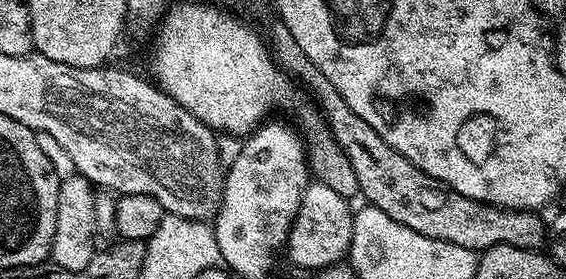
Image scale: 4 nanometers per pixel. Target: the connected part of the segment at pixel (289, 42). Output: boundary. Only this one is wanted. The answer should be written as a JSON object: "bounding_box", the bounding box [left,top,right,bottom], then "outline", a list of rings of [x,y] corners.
{"bounding_box":[268,22,548,254],"outline":[[[274,22],[270,36],[268,32],[268,47],[287,77],[310,91],[330,137],[338,143],[356,174],[361,199],[366,199],[363,201],[369,207],[384,210],[388,218],[400,222],[400,226],[408,226],[408,230],[416,230],[416,234],[424,234],[440,242],[452,242],[452,246],[464,246],[479,254],[501,244],[538,250],[547,243],[548,228],[544,220],[542,224],[537,211],[481,204],[464,194],[452,192],[439,180],[424,174],[424,170],[404,158],[404,154],[392,150],[392,146],[388,146],[388,142],[384,142],[384,138],[380,138],[380,134],[376,134],[376,130],[372,130],[372,126],[368,126],[368,122],[364,122],[364,118],[360,118],[360,114],[356,114],[352,106],[340,98],[340,90],[336,90],[336,86],[332,86],[332,82],[328,82],[316,66],[312,66],[304,50],[300,50],[296,38],[292,38],[288,26]]]}

